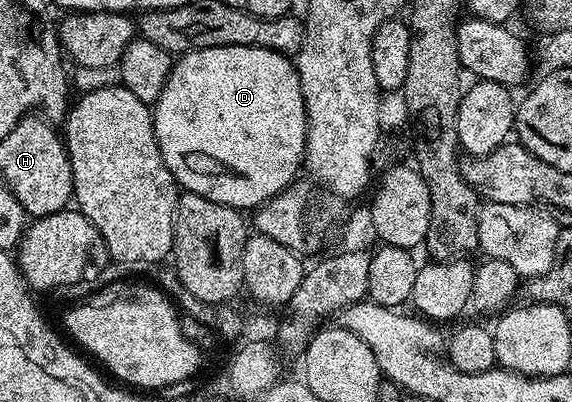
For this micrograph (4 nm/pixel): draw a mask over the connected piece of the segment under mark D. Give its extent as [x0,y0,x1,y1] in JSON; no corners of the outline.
[152,46,308,210]

